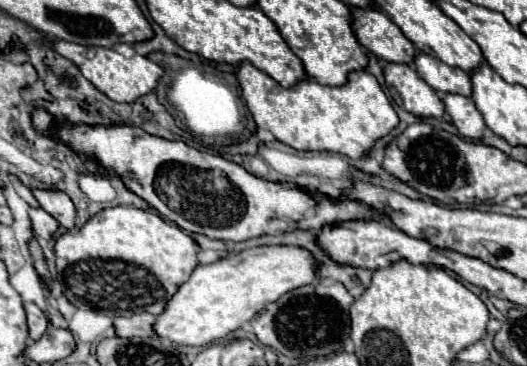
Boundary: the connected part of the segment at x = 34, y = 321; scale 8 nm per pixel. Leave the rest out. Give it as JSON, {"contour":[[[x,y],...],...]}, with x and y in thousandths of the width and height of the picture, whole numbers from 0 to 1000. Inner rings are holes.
{"contour":[[[46,828],[46,844],[49,844],[49,866],[53,866],[53,915],[61,932],[68,932],[87,904],[87,888],[91,888],[87,866],[65,828]]]}

